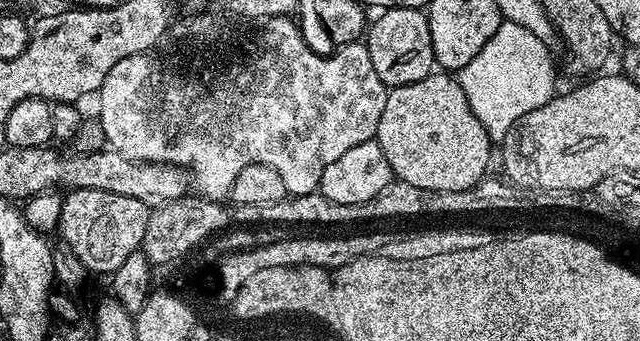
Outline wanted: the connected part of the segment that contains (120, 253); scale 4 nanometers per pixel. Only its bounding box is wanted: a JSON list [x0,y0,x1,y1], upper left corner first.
[57,189,152,272]

